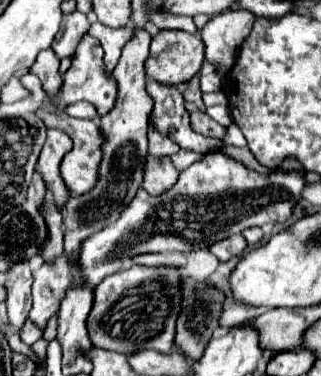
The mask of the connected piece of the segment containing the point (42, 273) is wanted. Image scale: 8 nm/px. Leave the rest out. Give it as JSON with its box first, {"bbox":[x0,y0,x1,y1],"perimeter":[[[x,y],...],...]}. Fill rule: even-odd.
{"bbox":[29,152,303,330],"perimeter":[[[211,152],[185,168],[177,184],[159,196],[151,196],[139,188],[115,224],[83,240],[75,260],[69,260],[63,252],[53,262],[43,262],[33,276],[33,308],[29,320],[45,330],[71,286],[83,284],[93,288],[105,276],[119,272],[123,262],[133,256],[145,252],[195,252],[233,234],[241,234],[245,228],[285,222],[291,216],[293,202],[301,198],[303,186],[303,168],[295,160],[287,160],[279,172],[263,176],[221,152]]]}

